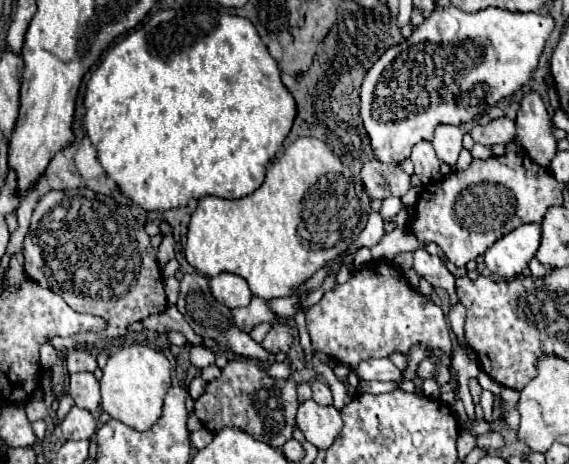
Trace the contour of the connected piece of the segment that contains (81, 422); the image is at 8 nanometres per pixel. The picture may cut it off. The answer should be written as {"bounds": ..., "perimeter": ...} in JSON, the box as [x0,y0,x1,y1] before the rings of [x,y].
{"bounds":[61,407,97,439],"perimeter":[[[71,407],[65,421],[61,423],[61,431],[65,439],[91,439],[97,431],[97,423],[87,409]]]}

